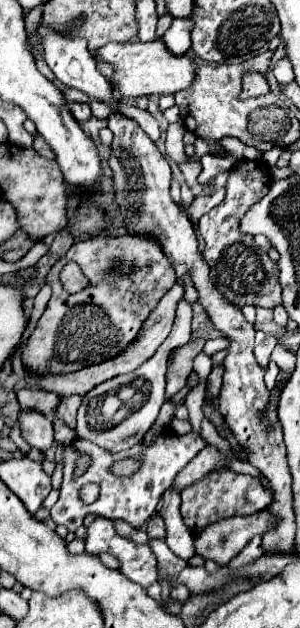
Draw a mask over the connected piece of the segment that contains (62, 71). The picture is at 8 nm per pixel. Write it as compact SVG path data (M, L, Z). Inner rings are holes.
M38 24L38 36L44 42L42 44L44 60L46 60L46 64L50 66L50 70L56 74L56 78L60 82L64 82L70 88L82 90L92 100L100 100L100 102L108 104L114 110L114 114L120 112L118 108L120 108L122 102L114 98L114 90L110 90L110 82L96 70L94 58L90 56L88 48L86 48L86 40L82 40L82 38L62 38L60 34L54 34L54 30L46 28L44 24Z

